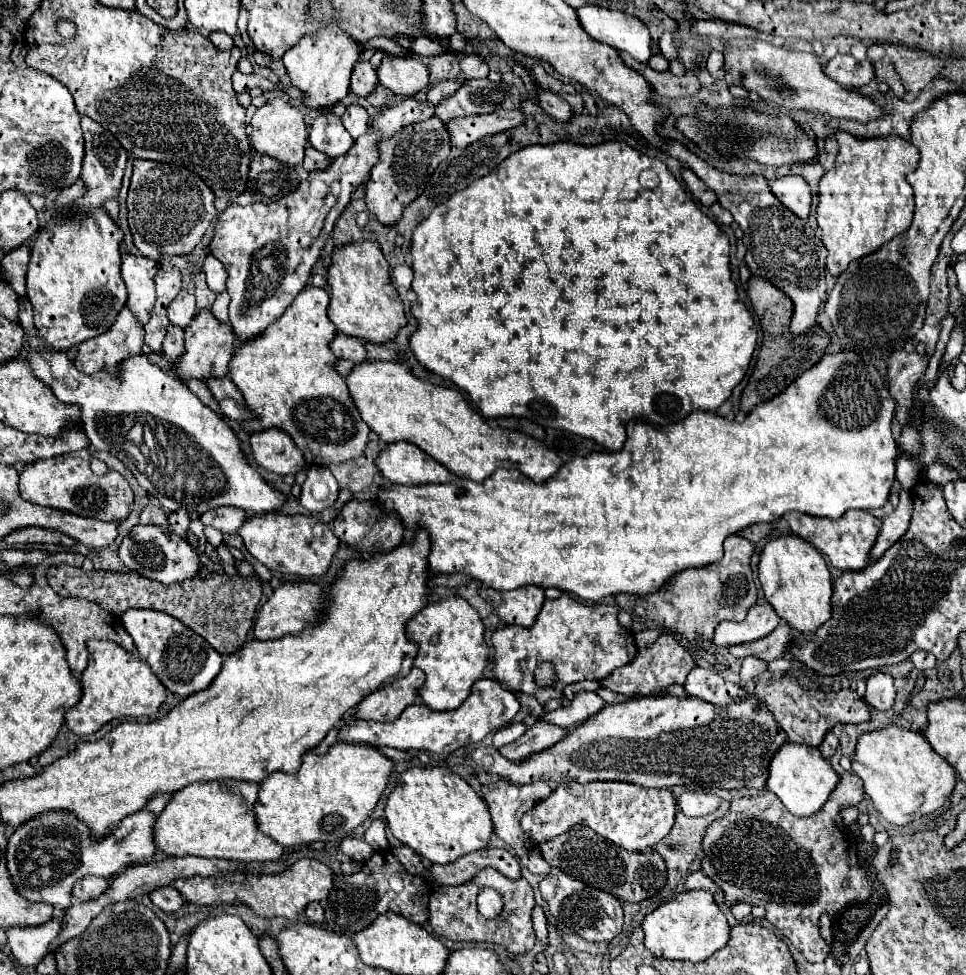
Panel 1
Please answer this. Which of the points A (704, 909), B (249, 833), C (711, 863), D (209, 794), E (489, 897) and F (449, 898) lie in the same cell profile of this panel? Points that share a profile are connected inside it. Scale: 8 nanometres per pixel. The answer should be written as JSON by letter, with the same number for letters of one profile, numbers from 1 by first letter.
{"A":1,"B":2,"C":3,"D":2,"E":4,"F":5}

